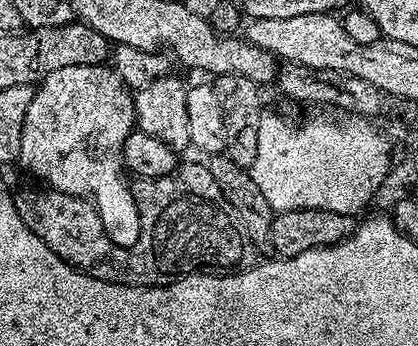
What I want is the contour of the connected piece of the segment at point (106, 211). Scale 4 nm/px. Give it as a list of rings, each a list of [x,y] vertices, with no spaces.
[[[77,64],[69,68],[57,68],[57,72],[53,72],[42,82],[38,83],[33,100],[29,104],[29,112],[27,113],[27,122],[23,125],[23,139],[21,140],[21,148],[19,149],[18,161],[27,165],[27,170],[31,174],[36,174],[40,178],[40,183],[46,184],[50,189],[60,190],[66,194],[72,194],[78,198],[92,198],[95,204],[95,210],[101,216],[105,232],[110,236],[112,242],[117,246],[130,248],[130,246],[138,247],[140,245],[139,237],[145,234],[145,226],[143,230],[143,218],[139,215],[139,202],[135,199],[135,194],[131,191],[131,186],[127,183],[128,175],[125,173],[125,163],[123,160],[123,149],[125,148],[125,140],[129,140],[129,136],[136,129],[137,117],[135,114],[135,94],[123,83],[121,76],[110,65],[102,66],[86,66],[85,64]]]

